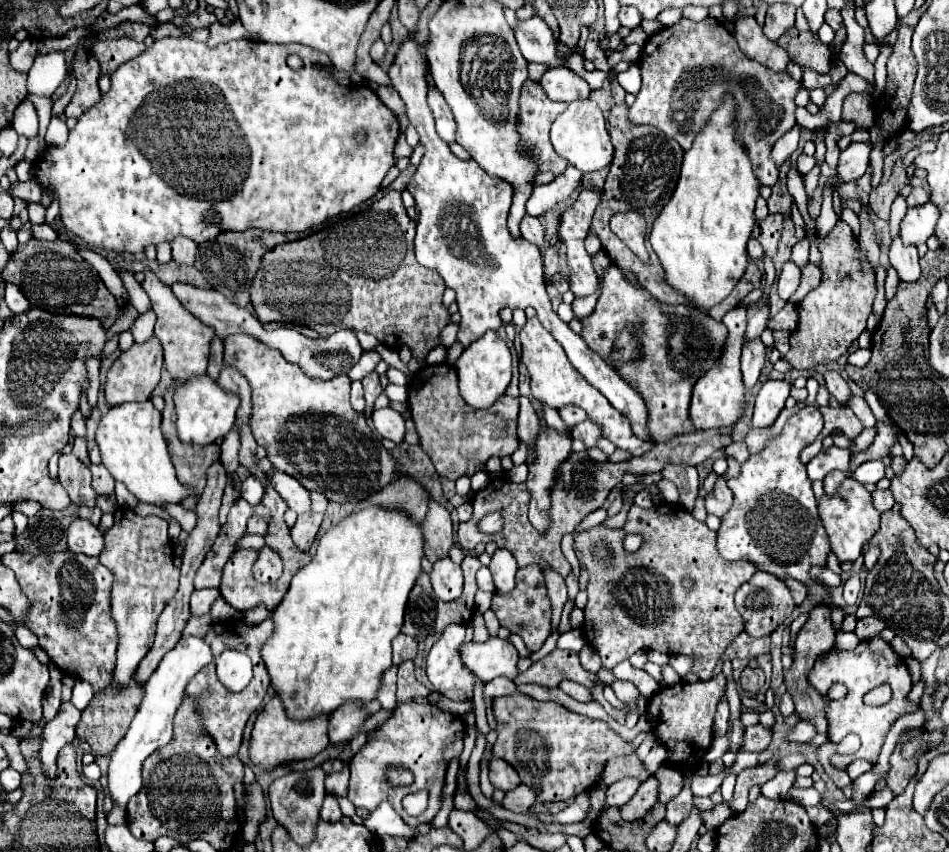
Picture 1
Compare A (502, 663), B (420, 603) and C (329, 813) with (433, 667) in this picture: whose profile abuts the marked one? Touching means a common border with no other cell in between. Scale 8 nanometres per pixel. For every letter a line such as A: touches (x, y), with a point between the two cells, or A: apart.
A: touches (462, 661)
B: touches (452, 623)
C: apart

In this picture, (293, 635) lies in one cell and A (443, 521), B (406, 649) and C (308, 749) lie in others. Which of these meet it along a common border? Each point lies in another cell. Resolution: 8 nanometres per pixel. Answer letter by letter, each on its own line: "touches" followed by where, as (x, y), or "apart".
A: touches (422, 538)
B: touches (391, 648)
C: touches (294, 718)

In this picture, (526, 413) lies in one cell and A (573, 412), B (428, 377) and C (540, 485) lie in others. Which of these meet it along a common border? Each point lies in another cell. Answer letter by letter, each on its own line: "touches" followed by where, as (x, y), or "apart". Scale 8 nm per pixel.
A: apart
B: touches (517, 419)
C: touches (532, 448)

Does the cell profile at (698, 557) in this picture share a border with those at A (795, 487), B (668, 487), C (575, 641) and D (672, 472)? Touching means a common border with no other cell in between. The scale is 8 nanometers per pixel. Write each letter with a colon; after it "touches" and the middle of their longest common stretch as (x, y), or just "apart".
A: touches (729, 559)
B: touches (671, 503)
C: touches (584, 636)
D: touches (684, 507)

